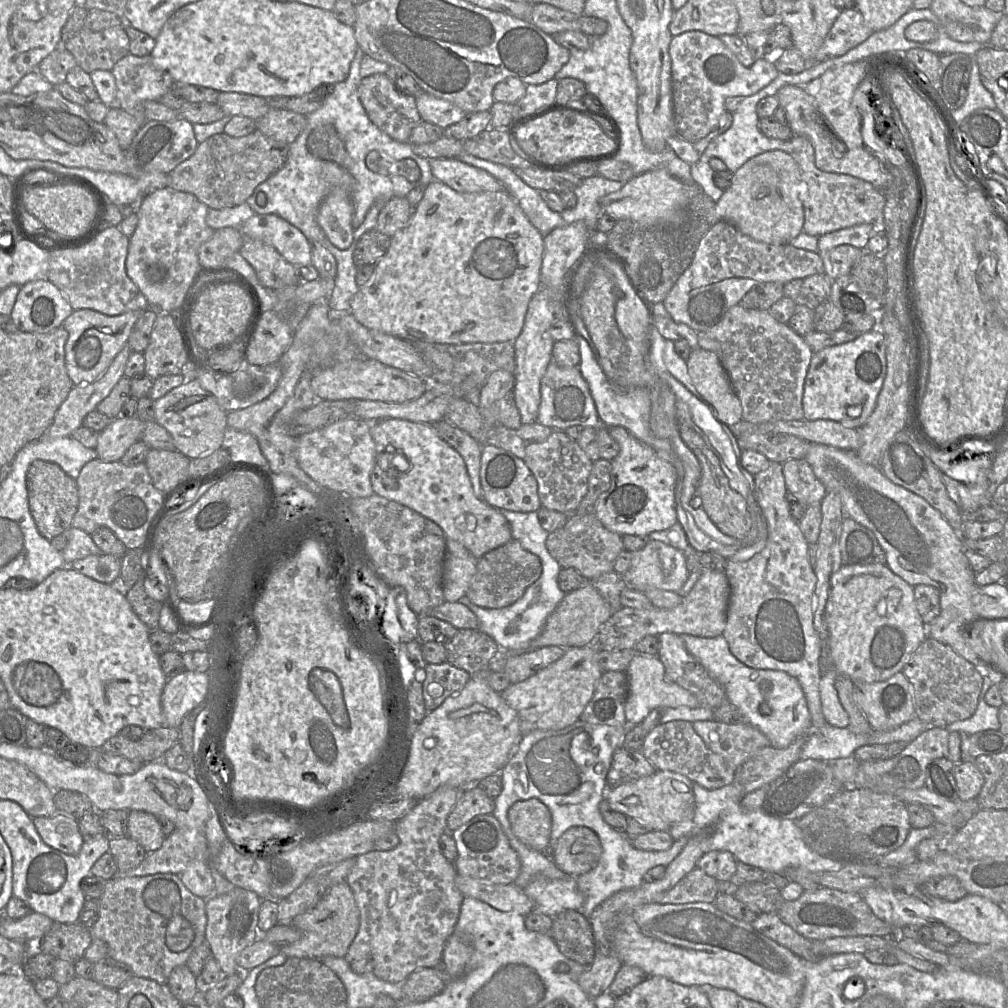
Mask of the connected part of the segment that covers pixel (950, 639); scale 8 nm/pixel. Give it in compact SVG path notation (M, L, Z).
M811 443L804 459L810 464L814 474L825 486L827 492L831 491L839 495L842 503L843 519L850 517L875 534L885 552L886 565L893 573L913 587L918 584L926 584L939 590L940 613L930 624L926 625L927 637L949 645L958 655L977 668L991 670L992 665L984 663L964 638L964 630L978 617L971 600L977 587L974 580L975 572L964 554L965 548L961 535L924 498L893 483L882 473L878 466L864 463L858 457L856 451Z

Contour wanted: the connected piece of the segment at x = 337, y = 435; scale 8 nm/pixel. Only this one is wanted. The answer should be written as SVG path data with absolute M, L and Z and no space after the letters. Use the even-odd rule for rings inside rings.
M346 418L321 429L303 434L297 440L296 459L301 469L327 493L339 493L344 498L363 498L374 494L370 474L375 466L376 444L370 434L370 422Z

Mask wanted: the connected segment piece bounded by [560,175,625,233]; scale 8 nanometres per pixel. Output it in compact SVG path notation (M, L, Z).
M593 176L582 179L573 193L577 197L577 204L573 208L565 209L561 212L566 224L576 221L583 221L589 231L596 232L596 225L602 213L599 201L605 195L616 192L625 183L608 180L601 176Z

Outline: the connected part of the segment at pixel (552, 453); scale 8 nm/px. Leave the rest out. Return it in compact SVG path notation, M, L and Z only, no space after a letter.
M554 430L545 441L526 444L524 461L537 480L541 507L574 513L587 493L593 465L577 441L562 430Z

